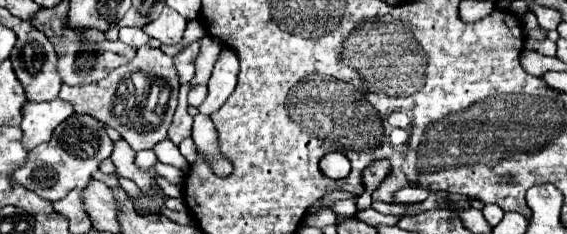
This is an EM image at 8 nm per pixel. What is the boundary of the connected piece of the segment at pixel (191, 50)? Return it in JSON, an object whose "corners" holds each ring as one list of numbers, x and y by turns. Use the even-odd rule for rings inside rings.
{"corners":[[193,42,193,44,185,46,183,52,173,58,173,62,177,66,177,72,179,72,179,78,181,78,181,84,187,84,195,76,197,56,199,56,199,42]]}

